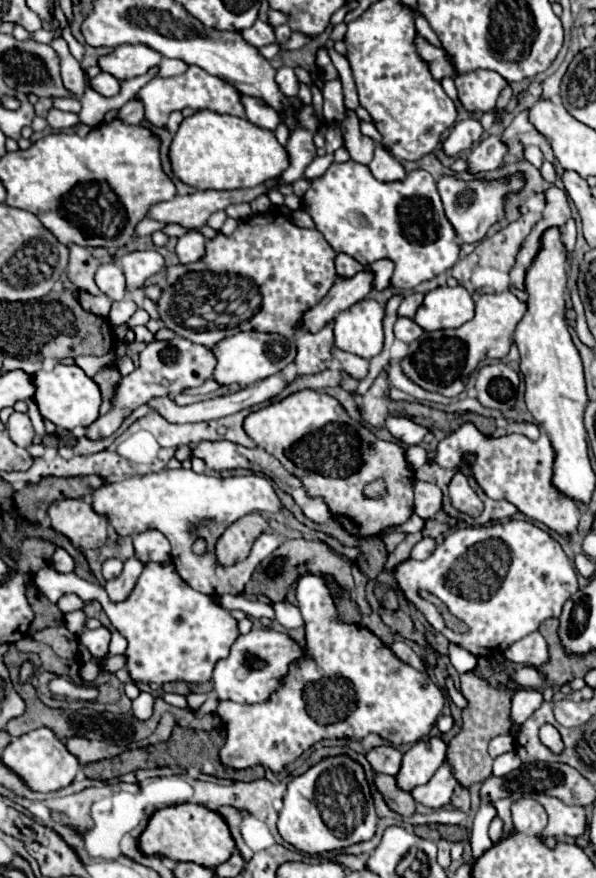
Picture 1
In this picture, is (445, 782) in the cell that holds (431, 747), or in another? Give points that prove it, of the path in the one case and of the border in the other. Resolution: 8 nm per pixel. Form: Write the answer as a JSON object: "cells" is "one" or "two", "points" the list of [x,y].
{"cells":"two","points":[[412,793],[416,786],[429,782],[430,778],[436,773],[436,770],[446,761]]}

